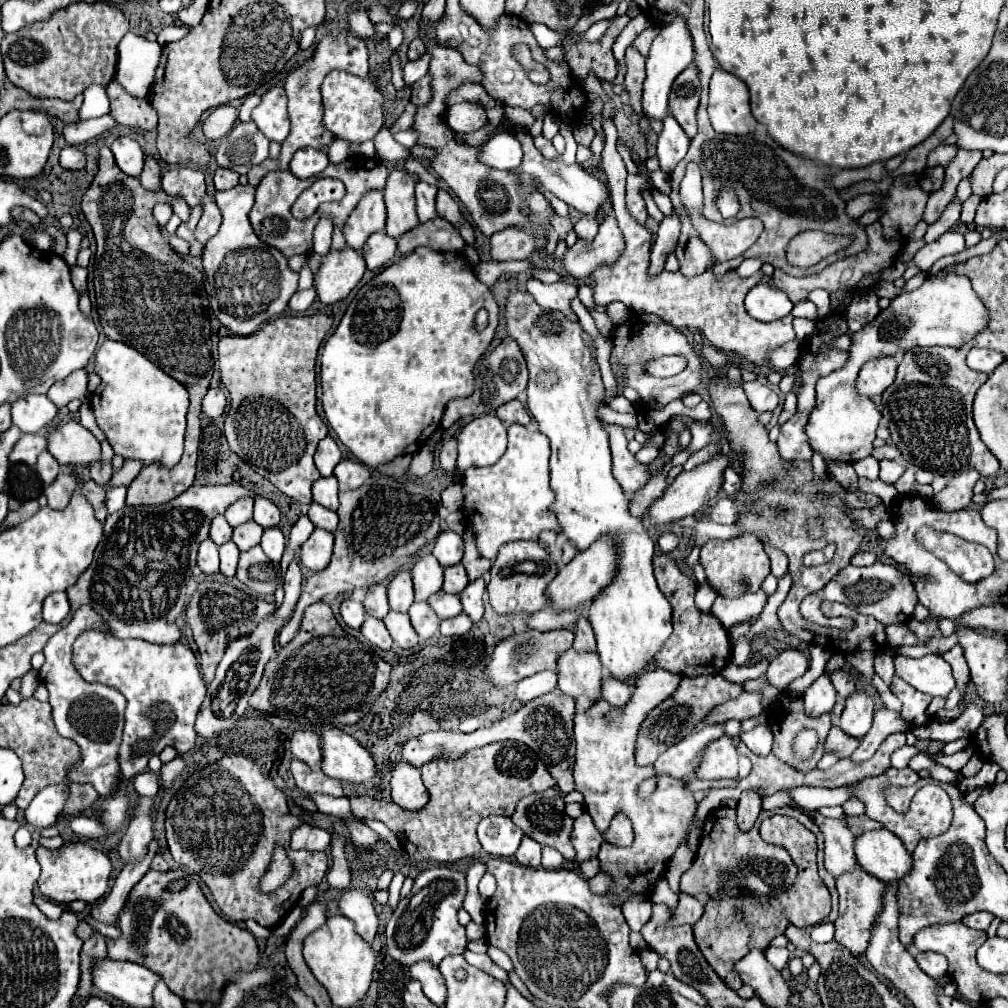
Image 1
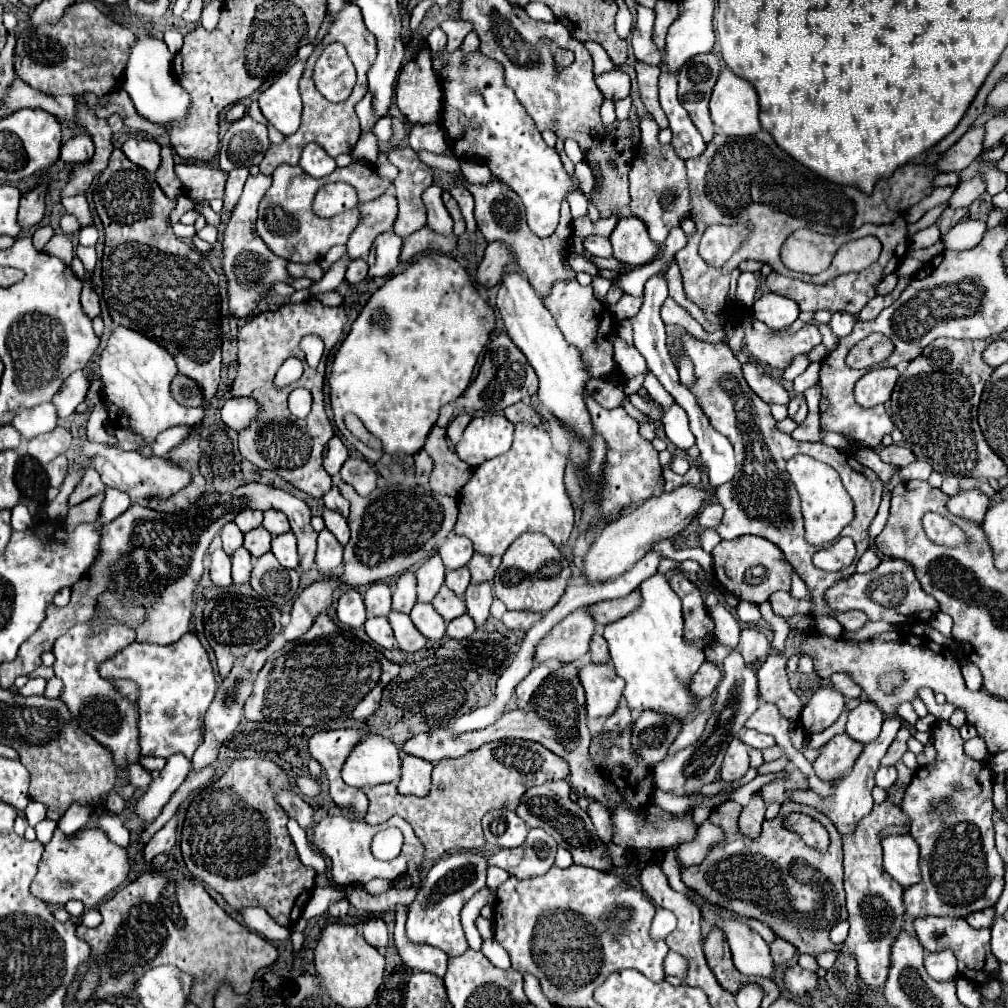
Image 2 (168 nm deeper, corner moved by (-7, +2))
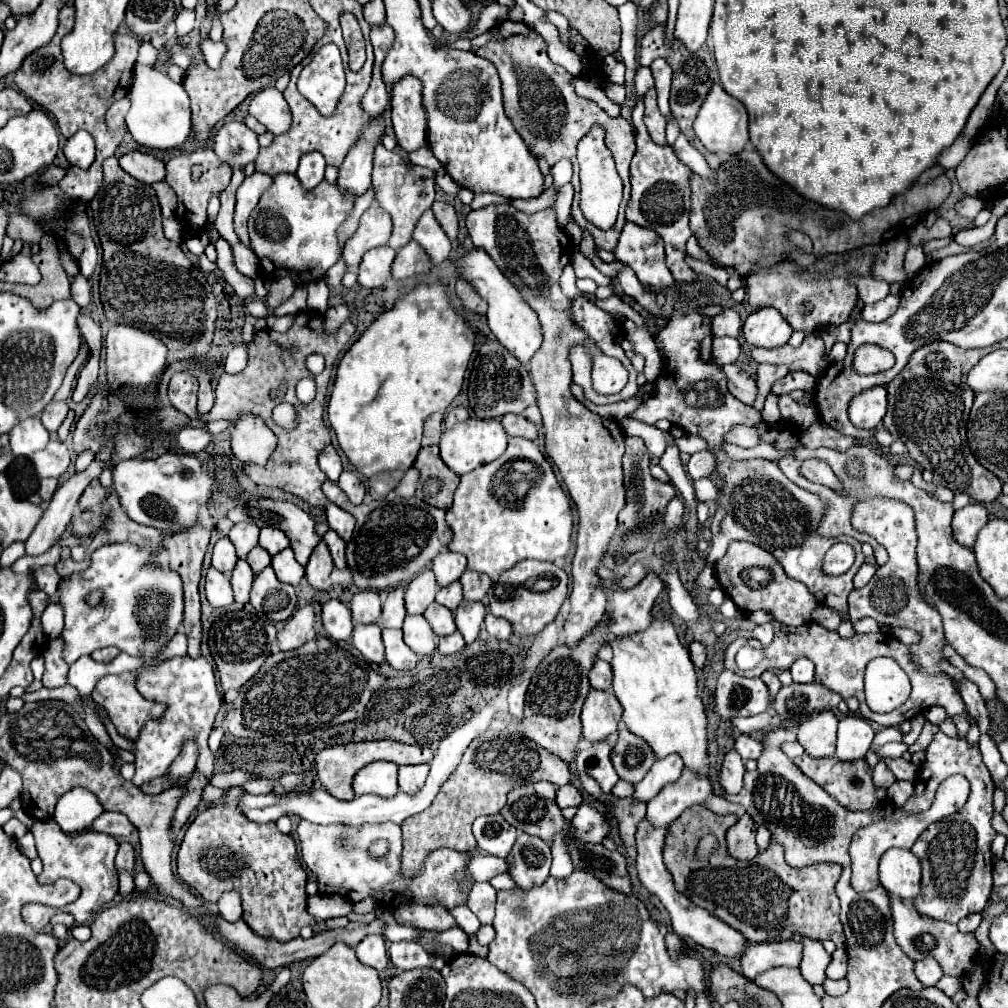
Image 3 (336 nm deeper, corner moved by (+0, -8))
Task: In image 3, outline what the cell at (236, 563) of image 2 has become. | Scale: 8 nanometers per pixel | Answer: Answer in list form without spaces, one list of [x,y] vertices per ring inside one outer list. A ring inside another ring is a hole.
[[[237,560],[237,566],[231,572],[231,586],[235,594],[235,602],[249,602],[249,590],[253,582],[253,570],[245,560]]]

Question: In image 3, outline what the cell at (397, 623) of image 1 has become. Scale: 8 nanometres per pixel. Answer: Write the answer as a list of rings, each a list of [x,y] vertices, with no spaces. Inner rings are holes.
[[[383,630],[383,644],[385,644],[385,658],[395,670],[411,670],[417,664],[417,654],[403,642],[401,630]]]

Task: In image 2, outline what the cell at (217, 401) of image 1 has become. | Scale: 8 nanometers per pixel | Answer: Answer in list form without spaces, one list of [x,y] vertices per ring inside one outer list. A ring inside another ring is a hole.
[[[230,398],[220,410],[221,420],[228,424],[228,428],[242,432],[250,426],[250,422],[262,412],[262,406],[256,398]]]

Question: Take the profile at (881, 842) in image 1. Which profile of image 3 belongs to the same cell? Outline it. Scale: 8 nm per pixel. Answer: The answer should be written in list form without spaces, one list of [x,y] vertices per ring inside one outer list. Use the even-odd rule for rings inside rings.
[[[887,850],[879,862],[881,886],[895,898],[911,900],[919,894],[921,866],[911,850]]]

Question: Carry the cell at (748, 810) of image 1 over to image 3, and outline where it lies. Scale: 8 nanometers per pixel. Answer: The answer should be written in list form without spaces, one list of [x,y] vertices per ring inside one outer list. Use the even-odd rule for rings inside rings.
[[[743,814],[729,830],[727,830],[727,848],[729,854],[739,860],[751,860],[757,856],[757,844],[755,844],[755,832],[757,826],[753,824],[751,816]]]

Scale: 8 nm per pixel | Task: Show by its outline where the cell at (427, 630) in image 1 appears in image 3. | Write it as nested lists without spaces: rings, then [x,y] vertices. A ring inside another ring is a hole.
[[[417,614],[417,616],[407,616],[405,624],[403,624],[403,634],[405,634],[405,642],[409,644],[409,648],[413,652],[417,652],[417,656],[425,656],[425,654],[433,654],[437,650],[439,644],[439,636],[435,636],[431,632],[431,626],[427,624],[425,616]]]

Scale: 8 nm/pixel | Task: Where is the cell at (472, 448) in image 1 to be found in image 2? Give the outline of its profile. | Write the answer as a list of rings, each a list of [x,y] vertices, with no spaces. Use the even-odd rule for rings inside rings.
[[[476,416],[466,426],[460,442],[456,444],[456,454],[470,466],[480,466],[486,460],[508,452],[512,446],[512,438],[514,424],[506,416]]]

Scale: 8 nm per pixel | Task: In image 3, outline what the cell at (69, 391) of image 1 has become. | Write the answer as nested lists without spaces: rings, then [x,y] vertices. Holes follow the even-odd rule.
[[[63,400],[63,402],[51,402],[51,404],[45,406],[45,410],[41,414],[41,422],[43,422],[43,426],[49,432],[57,432],[57,428],[65,420],[67,412],[69,412],[69,402],[67,400]]]

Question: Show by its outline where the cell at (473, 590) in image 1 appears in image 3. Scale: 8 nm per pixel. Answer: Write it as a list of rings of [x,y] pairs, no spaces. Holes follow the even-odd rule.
[[[463,600],[459,604],[459,608],[455,610],[457,630],[463,634],[467,644],[471,644],[477,638],[485,614],[487,614],[487,610],[485,610],[483,602],[467,602],[467,600]]]

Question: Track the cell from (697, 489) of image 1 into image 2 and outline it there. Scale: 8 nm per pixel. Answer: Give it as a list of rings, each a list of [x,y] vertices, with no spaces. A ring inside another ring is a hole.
[[[680,486],[674,492],[662,492],[660,496],[652,496],[642,506],[638,506],[632,512],[626,512],[618,520],[610,522],[598,534],[596,542],[590,546],[590,550],[584,558],[584,574],[586,574],[588,582],[604,582],[604,580],[612,580],[612,578],[624,574],[646,552],[650,552],[656,542],[674,538],[676,534],[680,534],[694,520],[704,498],[706,498],[706,492],[702,488]]]

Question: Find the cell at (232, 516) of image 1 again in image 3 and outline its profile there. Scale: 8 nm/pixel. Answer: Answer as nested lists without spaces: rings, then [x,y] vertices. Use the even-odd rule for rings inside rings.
[[[249,522],[235,524],[235,526],[231,528],[231,532],[229,532],[229,538],[231,538],[233,546],[237,548],[237,556],[239,556],[239,558],[245,558],[247,552],[257,546],[259,526],[257,526],[257,524],[249,524]]]

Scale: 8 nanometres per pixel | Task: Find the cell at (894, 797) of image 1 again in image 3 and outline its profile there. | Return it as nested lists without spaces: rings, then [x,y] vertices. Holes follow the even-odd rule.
[[[943,732],[933,736],[933,742],[925,750],[925,762],[919,768],[915,778],[915,796],[903,804],[905,814],[919,814],[927,810],[933,802],[937,786],[949,778],[951,774],[963,774],[971,784],[971,794],[967,804],[947,816],[945,820],[933,822],[927,830],[921,832],[911,852],[919,858],[923,878],[921,878],[921,894],[911,900],[917,912],[929,916],[933,920],[945,920],[957,924],[961,918],[969,914],[983,912],[991,894],[991,872],[993,872],[993,854],[991,842],[995,838],[995,830],[991,828],[993,816],[993,780],[989,770],[981,760],[979,748],[969,748],[969,744],[961,738],[949,738]]]

